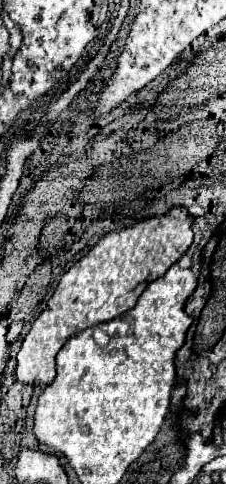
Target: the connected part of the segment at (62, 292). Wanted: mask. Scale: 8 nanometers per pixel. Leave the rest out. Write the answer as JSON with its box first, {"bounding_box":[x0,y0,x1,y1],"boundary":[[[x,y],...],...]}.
{"bounding_box":[16,207,194,383],"boundary":[[[172,207],[164,215],[154,215],[132,227],[106,233],[92,251],[64,273],[46,309],[24,337],[16,355],[16,379],[22,383],[52,383],[56,375],[56,353],[70,335],[130,311],[146,285],[164,275],[192,245],[192,221],[194,217],[186,207]]]}

